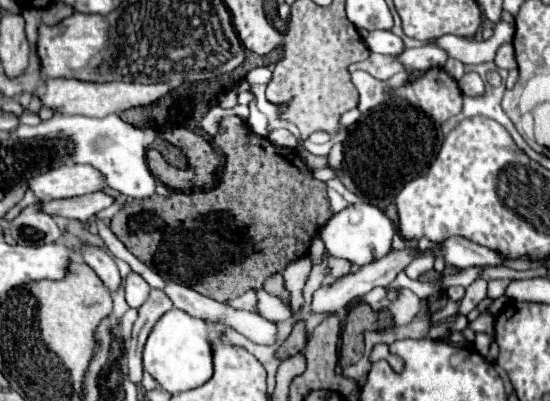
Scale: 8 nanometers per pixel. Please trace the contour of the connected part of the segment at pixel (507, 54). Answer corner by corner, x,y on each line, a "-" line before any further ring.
503,44
503,46
497,50
495,64
497,64
499,68
505,68
505,70
517,68
517,62
515,62
515,52
513,52
513,46
511,46
511,44

